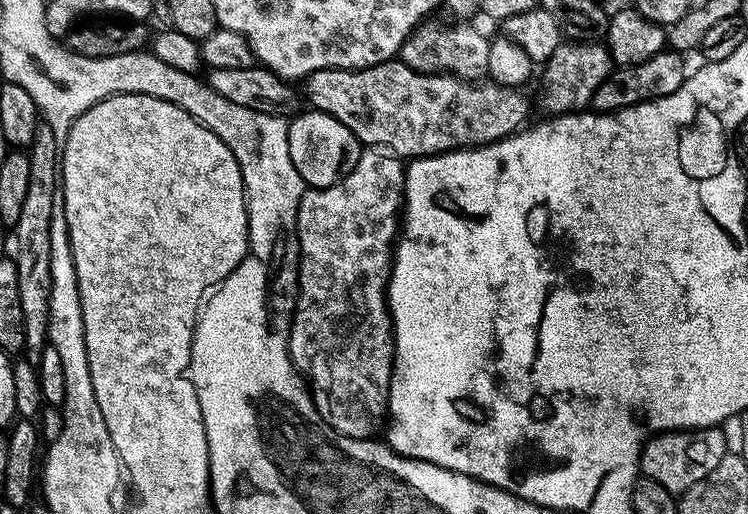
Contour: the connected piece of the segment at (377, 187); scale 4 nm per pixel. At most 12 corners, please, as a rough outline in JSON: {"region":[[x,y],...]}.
{"region":[[401,157],[298,202],[288,356],[346,438],[385,427]]}

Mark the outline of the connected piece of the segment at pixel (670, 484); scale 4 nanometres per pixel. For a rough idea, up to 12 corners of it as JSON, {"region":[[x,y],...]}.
{"region":[[723,427],[651,436],[640,471],[674,494],[729,455]]}

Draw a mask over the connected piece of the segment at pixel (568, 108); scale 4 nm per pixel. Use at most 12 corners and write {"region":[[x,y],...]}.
{"region":[[562,42],[544,61],[538,108],[587,109],[614,71],[603,43]]}

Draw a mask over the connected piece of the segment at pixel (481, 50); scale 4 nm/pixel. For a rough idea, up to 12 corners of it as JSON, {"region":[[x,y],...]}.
{"region":[[421,22],[400,47],[406,66],[479,81],[490,40],[472,22]]}

